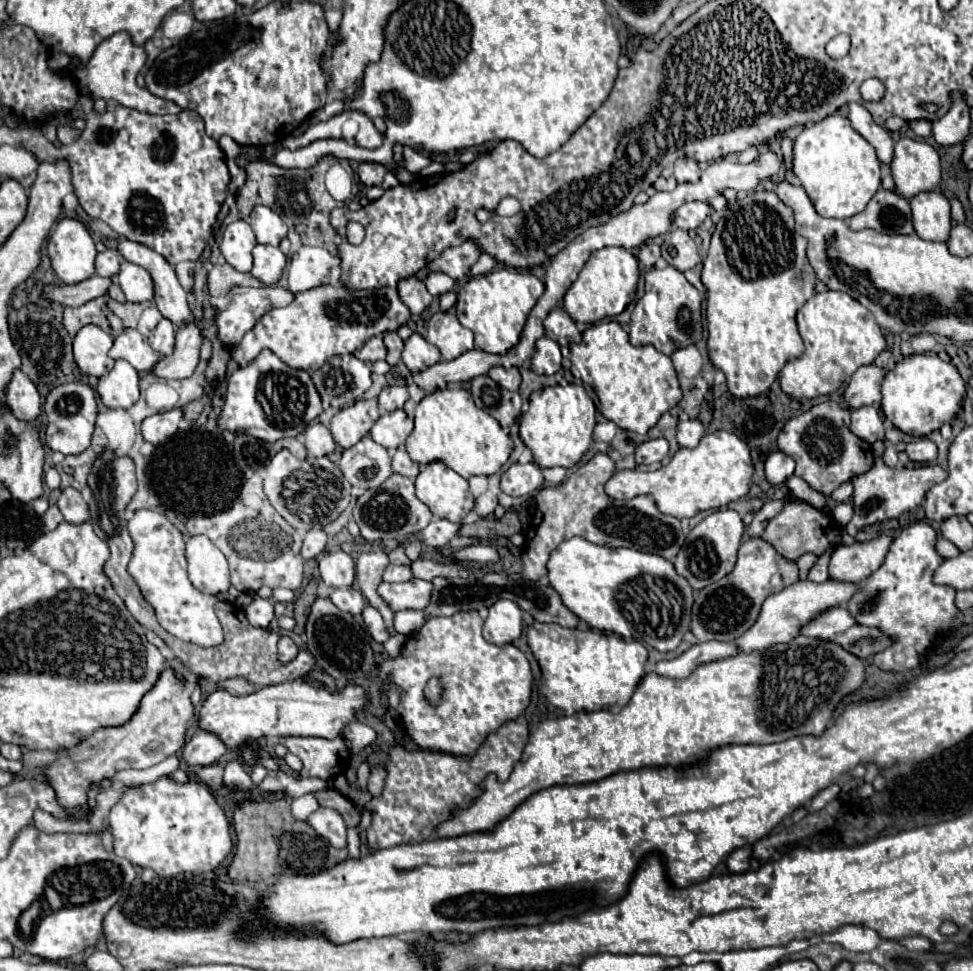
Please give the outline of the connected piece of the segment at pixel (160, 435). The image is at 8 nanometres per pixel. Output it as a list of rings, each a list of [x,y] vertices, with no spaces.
[[[175,408],[169,412],[159,412],[143,420],[141,434],[151,444],[161,444],[165,438],[173,436],[177,432],[177,424],[183,418],[183,410]]]

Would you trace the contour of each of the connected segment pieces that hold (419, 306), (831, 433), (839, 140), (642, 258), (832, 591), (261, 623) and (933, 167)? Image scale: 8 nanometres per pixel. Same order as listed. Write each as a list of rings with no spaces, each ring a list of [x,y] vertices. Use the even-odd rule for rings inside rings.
[[[409,276],[397,284],[401,300],[409,306],[411,314],[421,314],[431,304],[431,294],[417,276]]]
[[[827,400],[791,418],[777,438],[779,450],[797,462],[795,476],[803,478],[813,490],[825,496],[829,496],[837,486],[849,482],[857,474],[865,474],[873,466],[873,450],[867,442],[849,430],[849,414],[849,408],[835,400]]]
[[[831,114],[805,128],[793,142],[793,174],[799,178],[815,210],[827,218],[851,218],[865,210],[867,202],[881,186],[879,160],[875,148],[853,130],[849,118]]]
[[[645,242],[645,244],[639,248],[637,260],[639,260],[643,266],[653,266],[659,258],[661,258],[661,252],[659,252],[659,246],[657,246],[655,242]]]
[[[831,578],[823,584],[815,584],[811,580],[799,580],[791,586],[787,586],[785,590],[769,596],[765,600],[763,608],[761,608],[761,614],[759,614],[757,622],[741,638],[737,638],[735,644],[743,652],[753,652],[753,650],[765,650],[765,648],[775,646],[779,642],[783,642],[783,644],[791,642],[793,638],[797,638],[801,626],[809,624],[813,618],[817,618],[825,610],[849,602],[849,598],[853,598],[853,594],[857,594],[857,590],[859,590],[859,584],[837,582],[837,580],[831,580]]]
[[[255,596],[253,602],[245,608],[247,612],[247,620],[253,624],[253,626],[259,626],[259,628],[267,628],[271,618],[273,618],[273,600],[265,600],[265,598],[259,598]]]
[[[899,138],[891,162],[895,192],[903,198],[913,198],[919,192],[937,190],[941,182],[941,166],[937,152],[919,140]]]

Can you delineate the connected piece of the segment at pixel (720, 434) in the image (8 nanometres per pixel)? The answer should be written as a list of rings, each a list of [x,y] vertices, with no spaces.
[[[717,430],[705,434],[697,448],[679,448],[679,452],[655,472],[621,470],[615,472],[607,484],[605,494],[609,498],[635,498],[641,494],[651,494],[657,508],[663,514],[675,518],[691,518],[701,510],[717,510],[729,502],[749,494],[749,482],[753,476],[753,462],[749,456],[749,446],[727,430]]]

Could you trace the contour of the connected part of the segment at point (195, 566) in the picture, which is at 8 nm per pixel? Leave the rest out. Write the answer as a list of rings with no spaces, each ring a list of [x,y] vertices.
[[[203,534],[191,536],[185,542],[185,556],[189,566],[189,580],[195,588],[205,594],[227,592],[229,588],[229,566],[221,550],[213,546]]]

